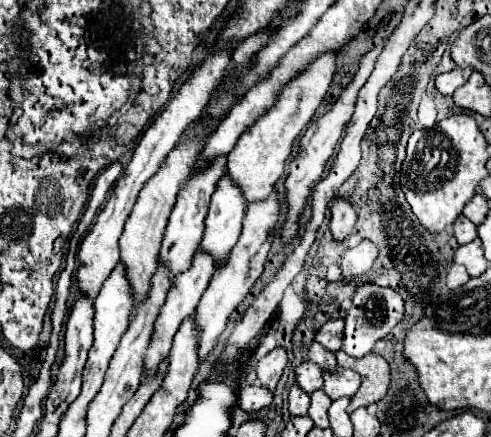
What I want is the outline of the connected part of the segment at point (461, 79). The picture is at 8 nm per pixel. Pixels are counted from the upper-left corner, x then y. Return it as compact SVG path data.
M455 67L455 69L449 71L449 73L437 75L437 77L435 77L435 87L437 87L439 93L443 93L443 95L453 95L457 87L461 87L463 83L467 83L467 79L469 79L471 73L473 73L471 67L465 67L465 69Z

